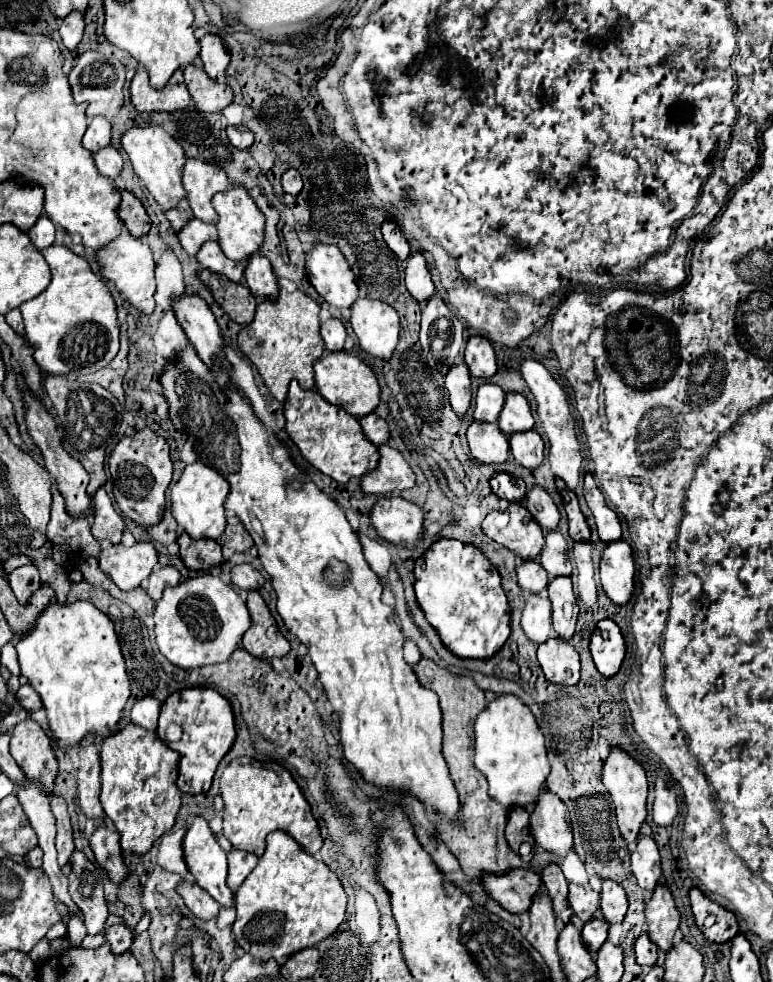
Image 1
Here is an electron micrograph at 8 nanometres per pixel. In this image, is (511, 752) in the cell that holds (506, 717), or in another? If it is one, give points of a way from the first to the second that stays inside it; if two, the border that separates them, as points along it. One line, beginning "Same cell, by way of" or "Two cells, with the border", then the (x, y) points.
Same cell, by way of (504, 735)

